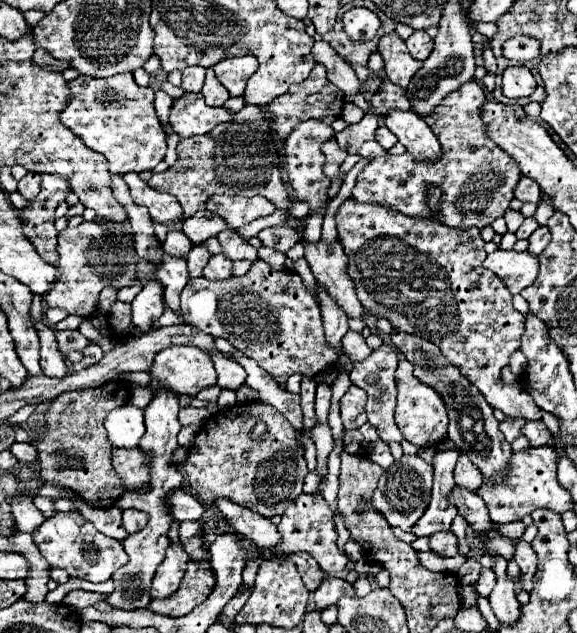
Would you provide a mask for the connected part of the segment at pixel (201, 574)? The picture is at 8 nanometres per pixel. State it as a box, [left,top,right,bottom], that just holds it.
[153,552,215,616]

